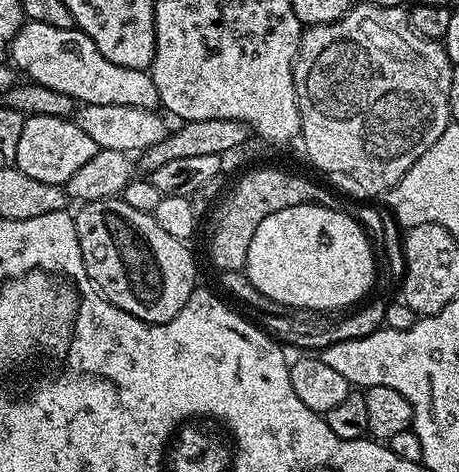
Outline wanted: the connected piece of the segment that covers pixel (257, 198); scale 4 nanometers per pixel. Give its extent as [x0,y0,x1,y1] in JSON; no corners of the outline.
[210,168,299,272]

